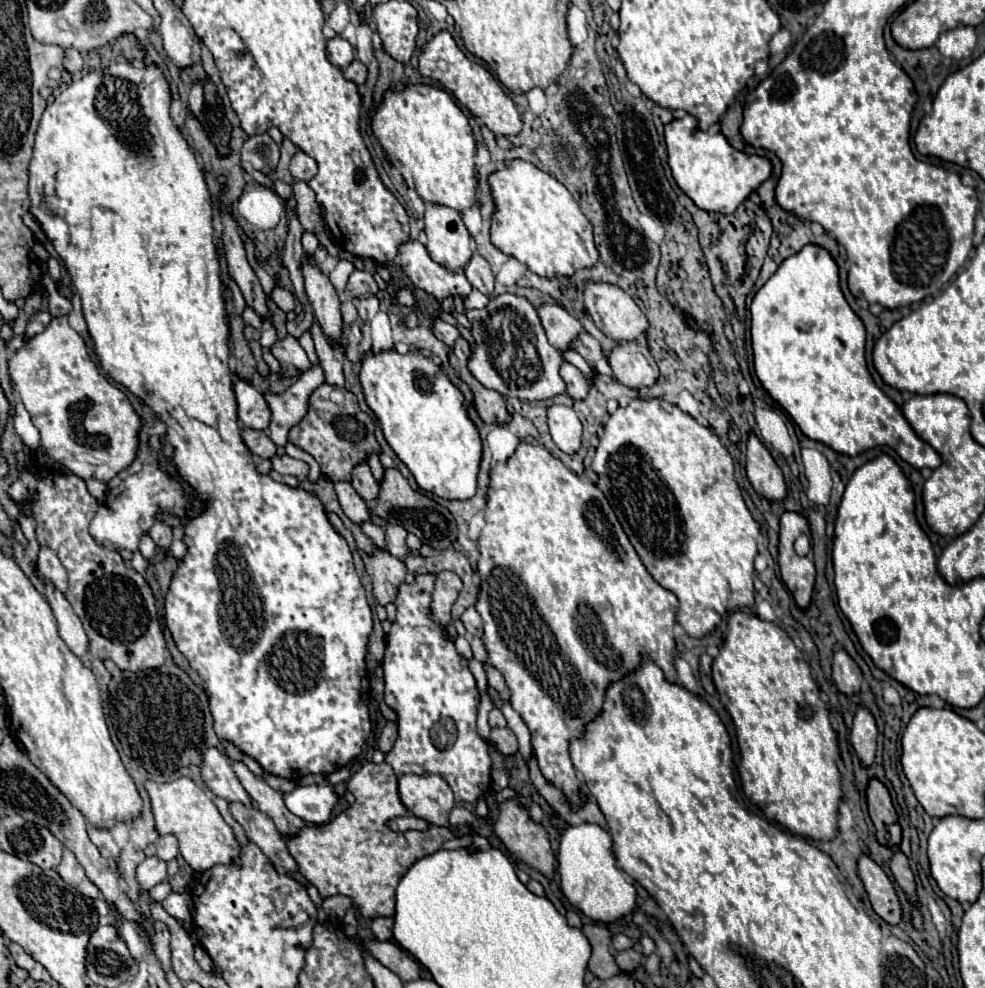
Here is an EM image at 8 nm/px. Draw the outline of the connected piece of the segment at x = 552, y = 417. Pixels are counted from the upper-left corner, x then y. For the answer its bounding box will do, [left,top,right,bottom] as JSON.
[548,405,582,453]

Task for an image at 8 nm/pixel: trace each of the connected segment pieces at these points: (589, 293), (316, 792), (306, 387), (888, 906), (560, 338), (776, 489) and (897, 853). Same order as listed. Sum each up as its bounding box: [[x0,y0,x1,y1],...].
[[584,283,648,343],[284,785,338,825],[264,364,324,447],[858,857,902,925],[538,305,584,353],[746,433,786,501],[890,849,914,895]]

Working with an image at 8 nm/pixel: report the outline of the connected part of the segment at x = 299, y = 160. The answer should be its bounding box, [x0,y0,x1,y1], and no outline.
[290,151,316,181]

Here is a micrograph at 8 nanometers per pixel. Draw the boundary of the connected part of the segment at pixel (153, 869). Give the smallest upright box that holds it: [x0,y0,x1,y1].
[136,857,168,891]

